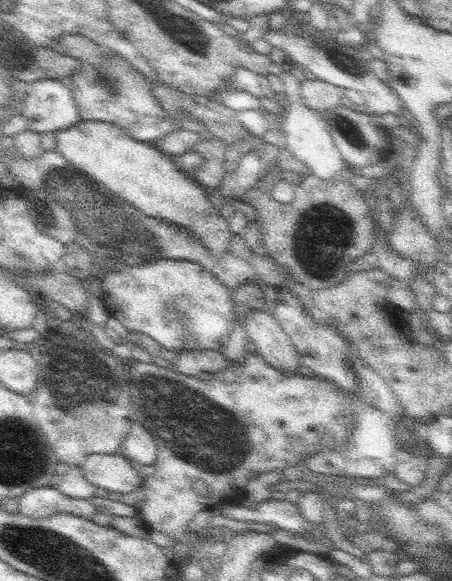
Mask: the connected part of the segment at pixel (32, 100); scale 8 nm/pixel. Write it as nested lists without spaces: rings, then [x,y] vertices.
[[[37,80],[29,84],[23,114],[29,130],[45,134],[59,132],[83,122],[71,86],[65,80]]]

